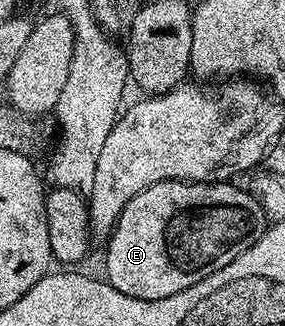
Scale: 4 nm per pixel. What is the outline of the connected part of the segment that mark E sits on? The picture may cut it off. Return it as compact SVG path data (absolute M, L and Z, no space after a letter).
M166 180L141 190L141 194L137 194L127 203L125 210L121 210L119 220L109 233L107 283L121 290L121 294L129 294L129 298L169 298L169 294L177 294L209 278L209 274L221 270L221 266L229 266L237 254L245 254L245 250L249 250L249 246L253 246L253 242L267 231L269 219L255 193L231 183L235 182Z

